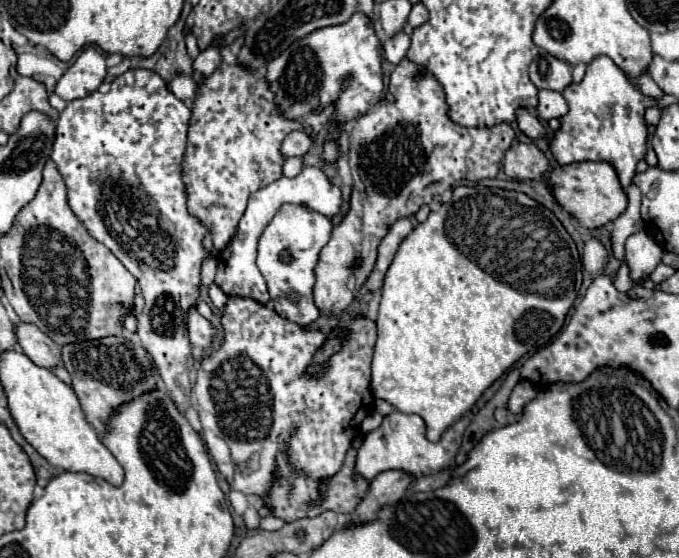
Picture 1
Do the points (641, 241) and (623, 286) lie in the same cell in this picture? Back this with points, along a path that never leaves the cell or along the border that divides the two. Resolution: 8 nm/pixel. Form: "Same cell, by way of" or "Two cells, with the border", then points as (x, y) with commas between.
Two cells, with the border (624, 260), (628, 263), (630, 269), (630, 278), (635, 282), (635, 285)

